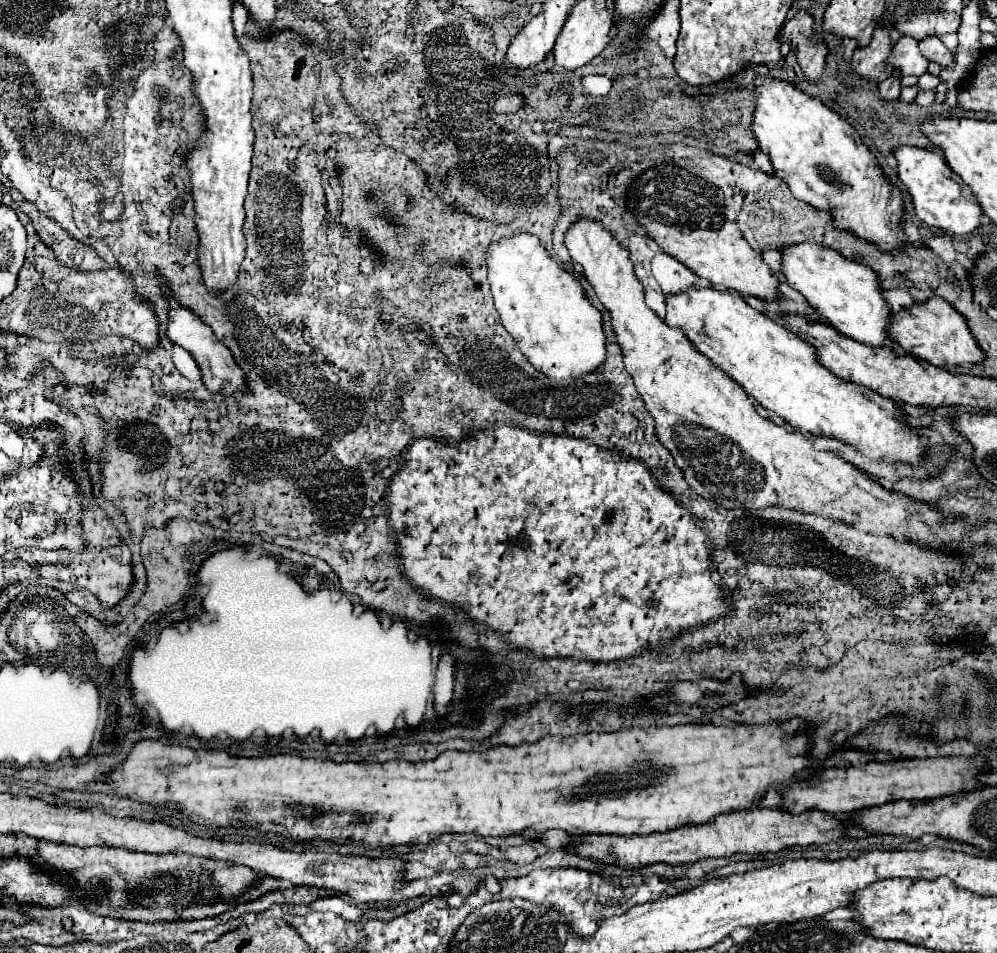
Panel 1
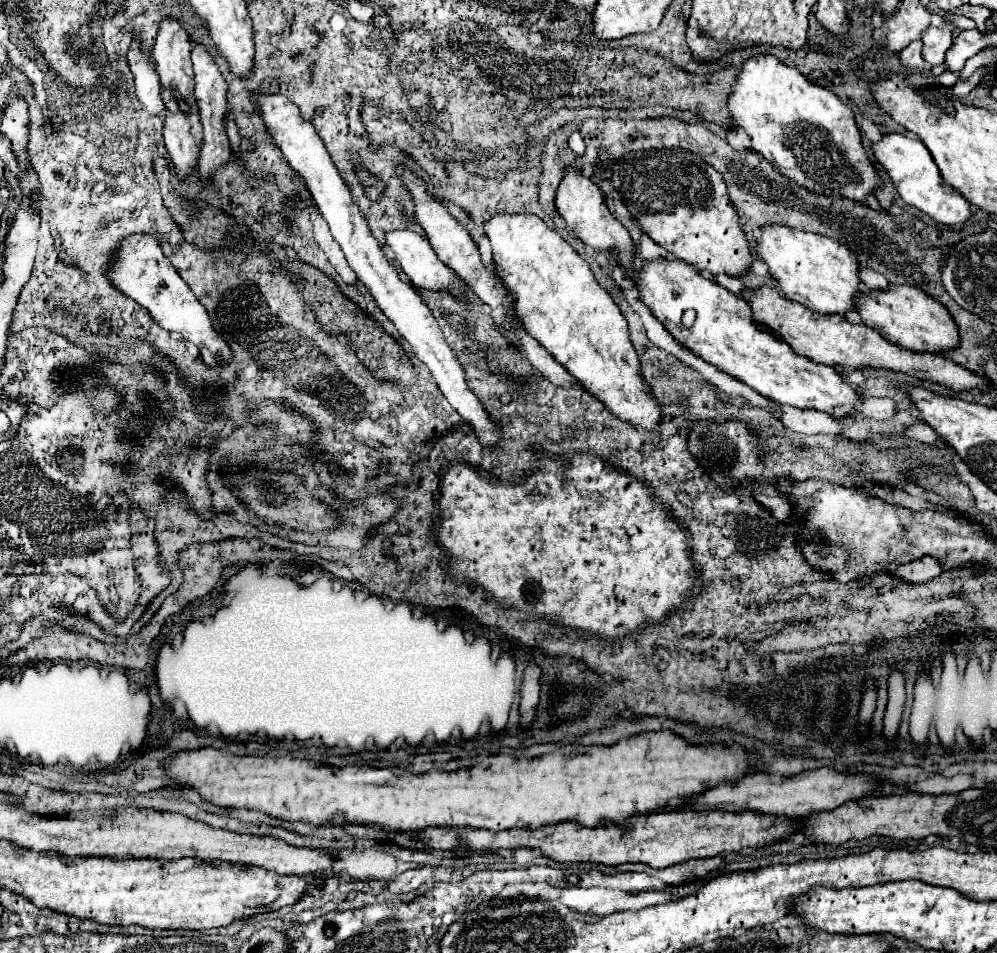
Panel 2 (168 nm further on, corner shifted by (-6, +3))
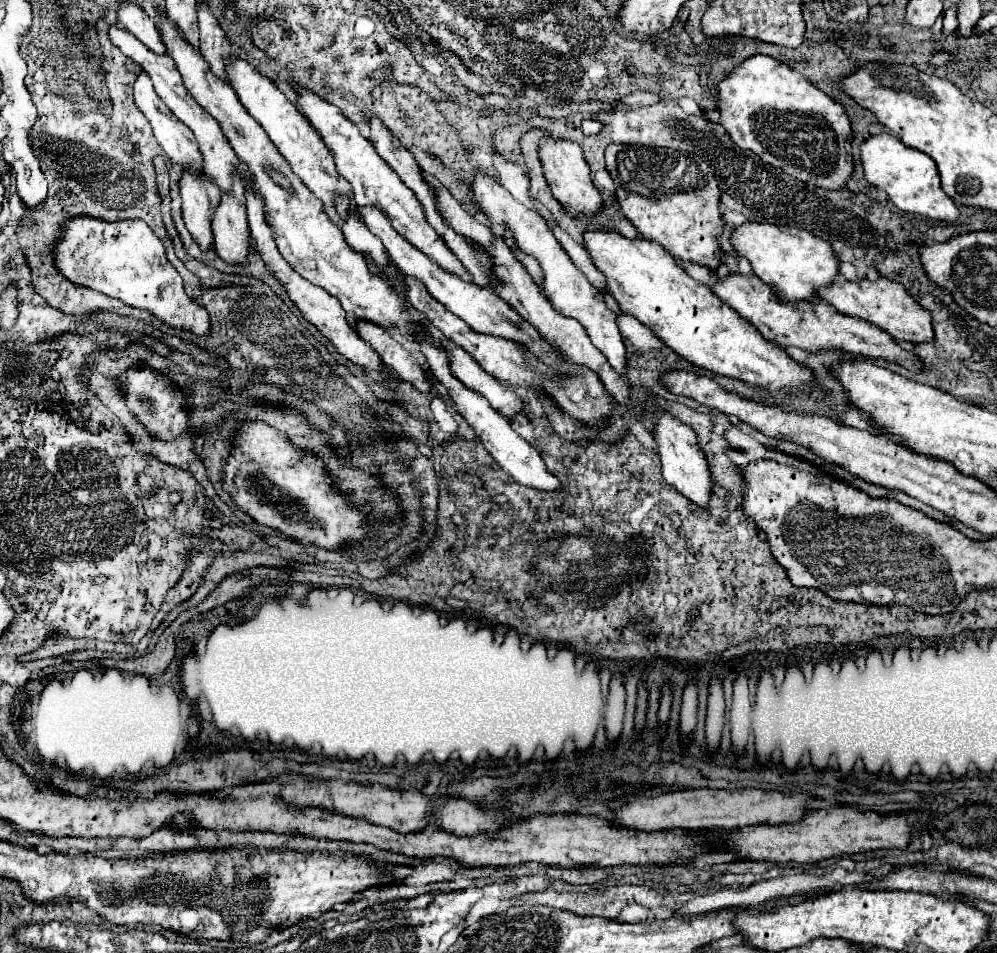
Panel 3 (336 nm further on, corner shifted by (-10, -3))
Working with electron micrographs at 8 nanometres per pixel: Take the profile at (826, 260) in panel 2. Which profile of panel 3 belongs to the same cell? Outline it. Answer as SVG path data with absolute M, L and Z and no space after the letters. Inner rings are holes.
M744 222L732 232L730 240L738 256L746 258L754 274L782 300L814 300L816 290L832 284L838 276L838 260L830 244L806 230L768 222Z

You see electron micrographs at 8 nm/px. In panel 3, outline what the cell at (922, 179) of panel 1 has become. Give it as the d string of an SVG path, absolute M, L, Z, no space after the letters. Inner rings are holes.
M882 132L878 136L866 138L864 144L860 144L860 160L868 184L884 190L890 202L898 210L922 214L932 220L946 220L946 222L954 222L960 216L958 208L944 194L940 186L940 176L938 176L938 168L934 166L934 160L924 156L922 152L908 150L908 146L900 144L896 136Z

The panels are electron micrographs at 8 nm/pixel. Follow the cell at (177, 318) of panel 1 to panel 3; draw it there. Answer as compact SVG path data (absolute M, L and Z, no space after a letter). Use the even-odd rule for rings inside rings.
M86 214L68 216L54 242L54 264L72 284L120 298L134 308L146 308L174 328L186 328L198 336L210 334L206 310L186 296L180 274L168 262L162 242L144 220L108 222Z

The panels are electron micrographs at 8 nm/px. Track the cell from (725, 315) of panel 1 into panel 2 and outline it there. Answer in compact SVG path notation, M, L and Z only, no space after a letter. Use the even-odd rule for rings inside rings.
M680 260L646 262L642 274L636 274L636 284L640 300L650 306L652 314L664 324L676 342L728 376L748 384L758 394L782 406L820 410L832 418L846 418L856 412L856 404L862 400L860 392L852 388L832 366L814 364L812 360L796 354L788 342L780 340L780 336L762 328L764 324L754 320L752 308L744 298L738 298L718 282L704 278L694 266ZM688 308L694 308L698 316L690 328L684 328L680 318Z

